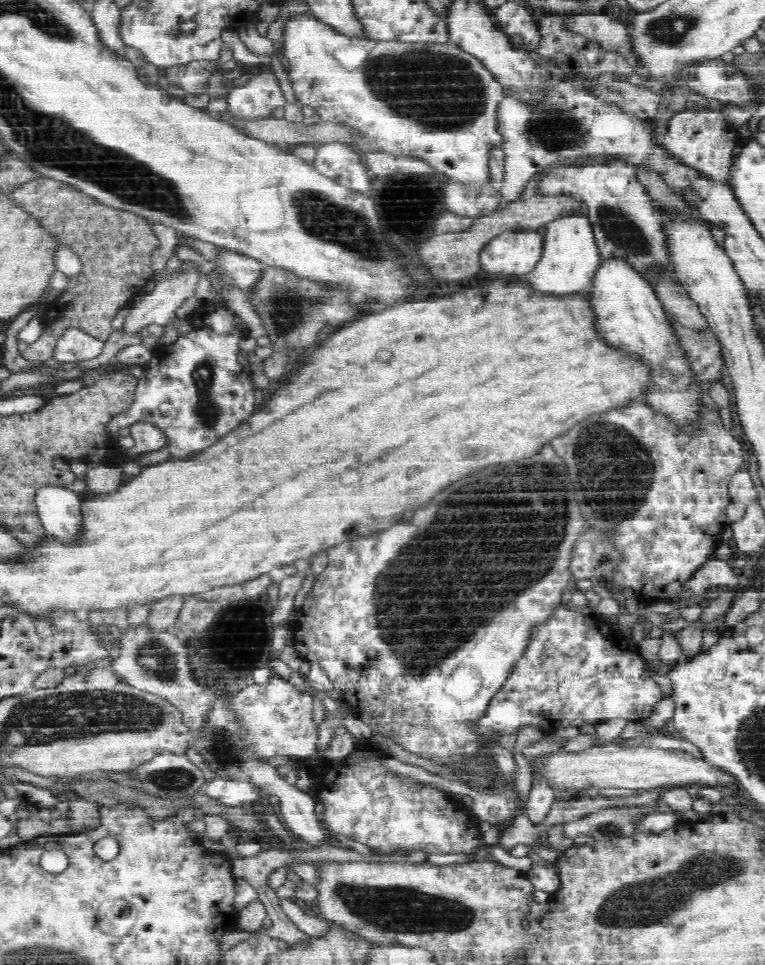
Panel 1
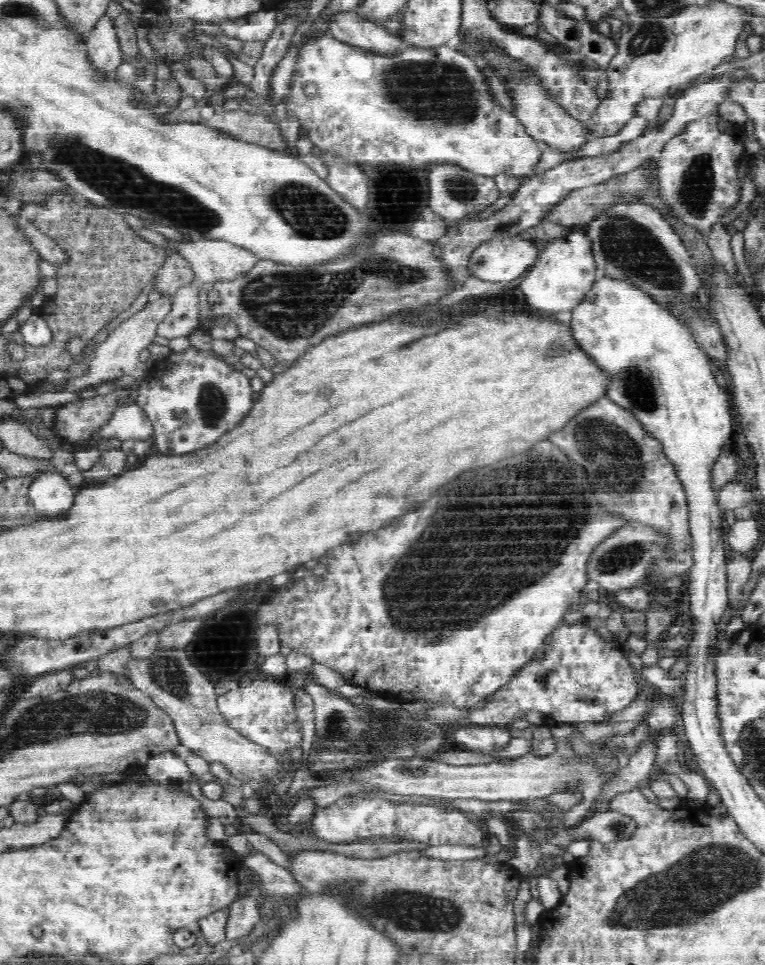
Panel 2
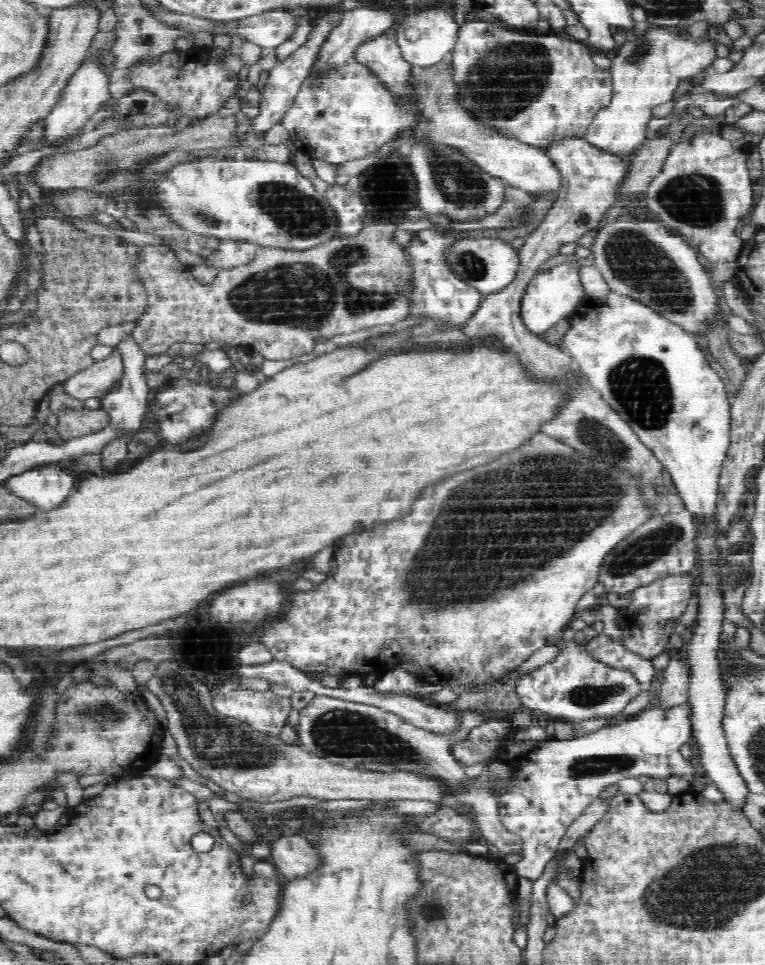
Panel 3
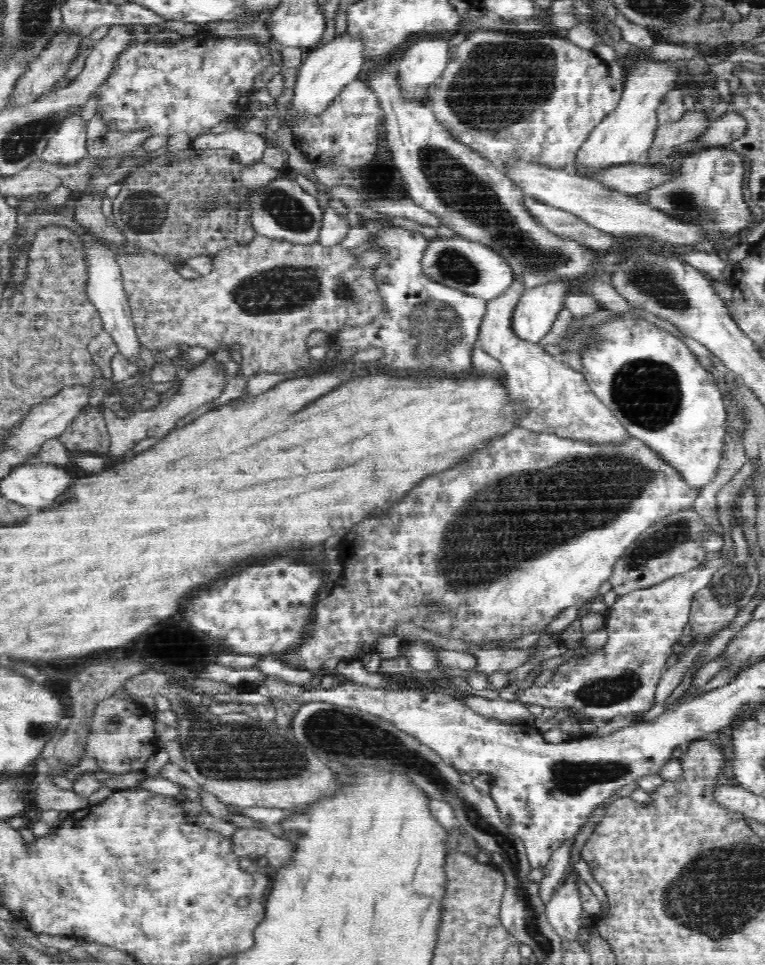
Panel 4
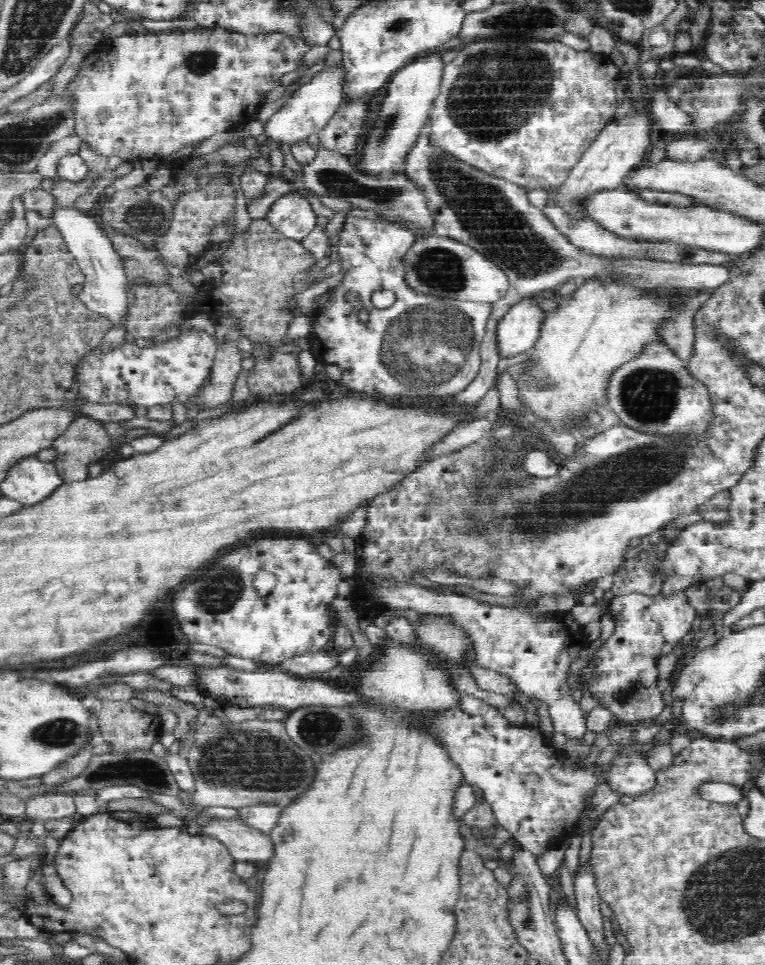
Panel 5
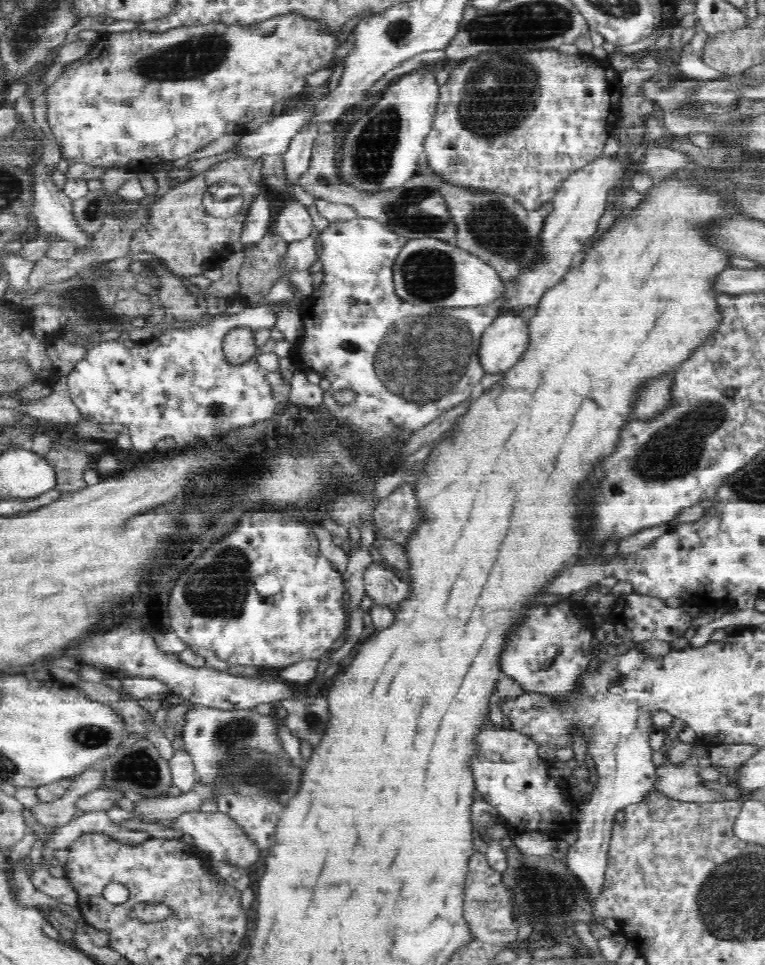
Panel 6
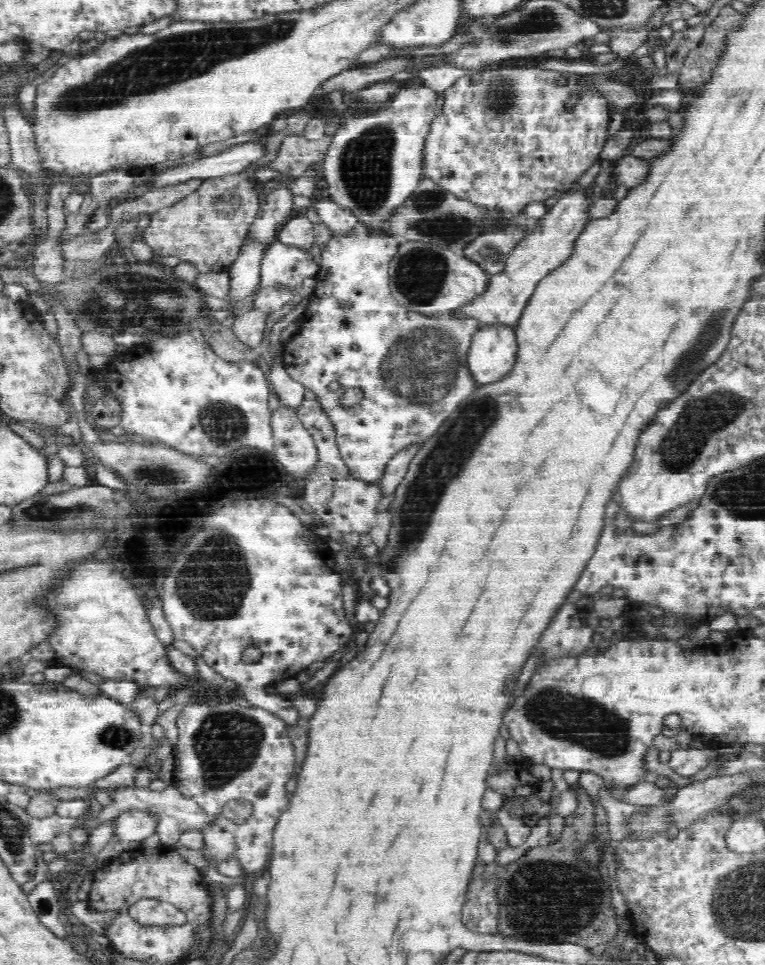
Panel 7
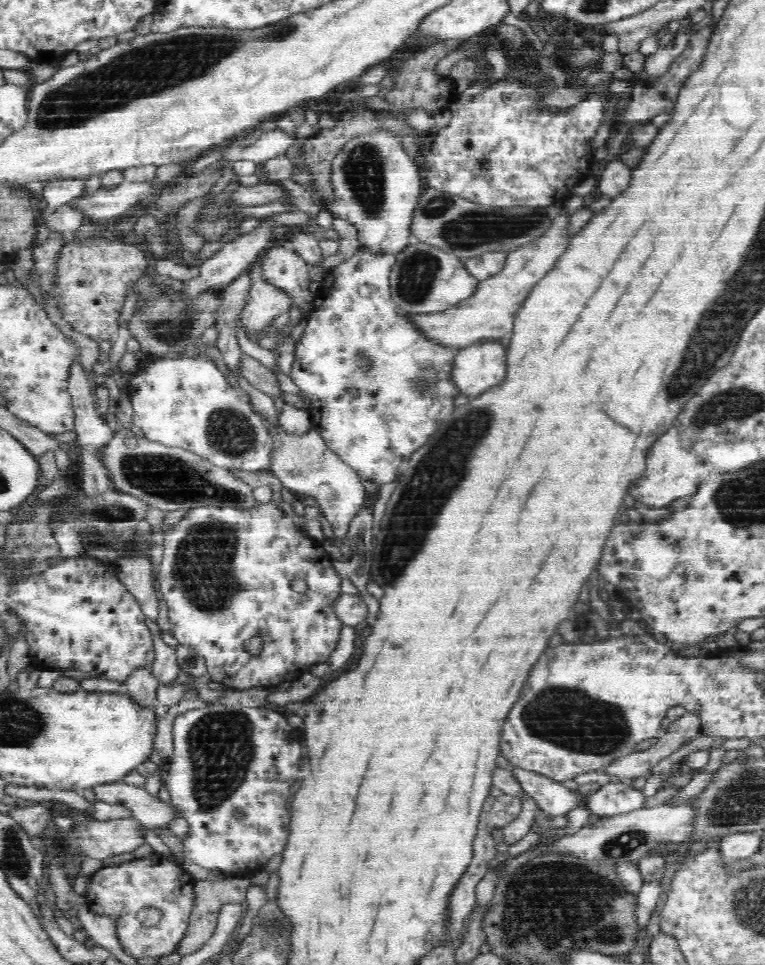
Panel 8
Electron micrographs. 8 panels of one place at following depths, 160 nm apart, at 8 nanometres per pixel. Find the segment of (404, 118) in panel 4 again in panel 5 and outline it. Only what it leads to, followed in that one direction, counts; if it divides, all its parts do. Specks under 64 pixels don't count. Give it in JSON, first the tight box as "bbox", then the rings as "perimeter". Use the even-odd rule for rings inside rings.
{"bbox":[402,122,733,406],"perimeter":[[[424,122],[420,132],[416,134],[414,146],[402,160],[404,176],[413,187],[420,190],[424,197],[426,209],[434,220],[434,224],[460,242],[483,251],[507,274],[509,289],[501,299],[491,302],[490,316],[486,332],[479,346],[480,368],[474,380],[461,393],[453,396],[460,406],[468,403],[479,404],[481,399],[491,392],[496,383],[496,368],[500,360],[501,350],[498,338],[498,327],[503,316],[508,314],[511,306],[536,293],[557,289],[567,280],[575,280],[579,284],[600,281],[602,285],[622,285],[641,291],[654,286],[678,286],[686,290],[717,288],[728,282],[733,271],[724,264],[692,264],[691,262],[668,262],[652,259],[630,257],[606,257],[592,254],[566,238],[542,213],[542,209],[534,207],[528,201],[529,192],[511,179],[490,174],[479,166],[456,158],[435,142],[431,134],[431,126]]]}

